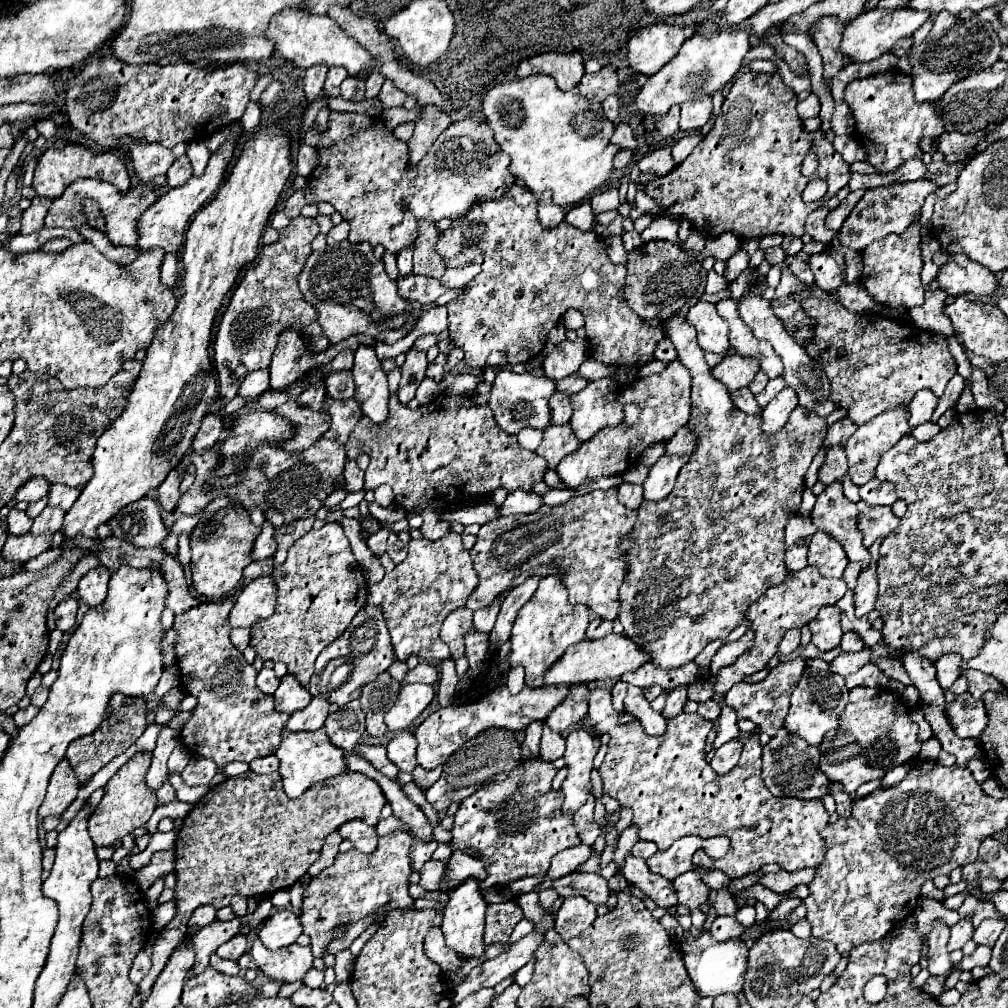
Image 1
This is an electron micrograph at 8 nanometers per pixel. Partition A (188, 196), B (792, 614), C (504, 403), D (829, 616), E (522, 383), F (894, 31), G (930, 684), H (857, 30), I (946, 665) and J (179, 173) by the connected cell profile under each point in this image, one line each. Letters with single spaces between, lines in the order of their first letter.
A
B
C E
D
F H
G
I
J

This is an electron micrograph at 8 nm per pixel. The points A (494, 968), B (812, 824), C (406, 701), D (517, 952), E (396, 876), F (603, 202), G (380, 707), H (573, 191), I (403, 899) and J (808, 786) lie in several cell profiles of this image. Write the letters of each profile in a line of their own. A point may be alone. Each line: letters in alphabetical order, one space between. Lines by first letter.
A D
B
C
E I
F
G
H
J

